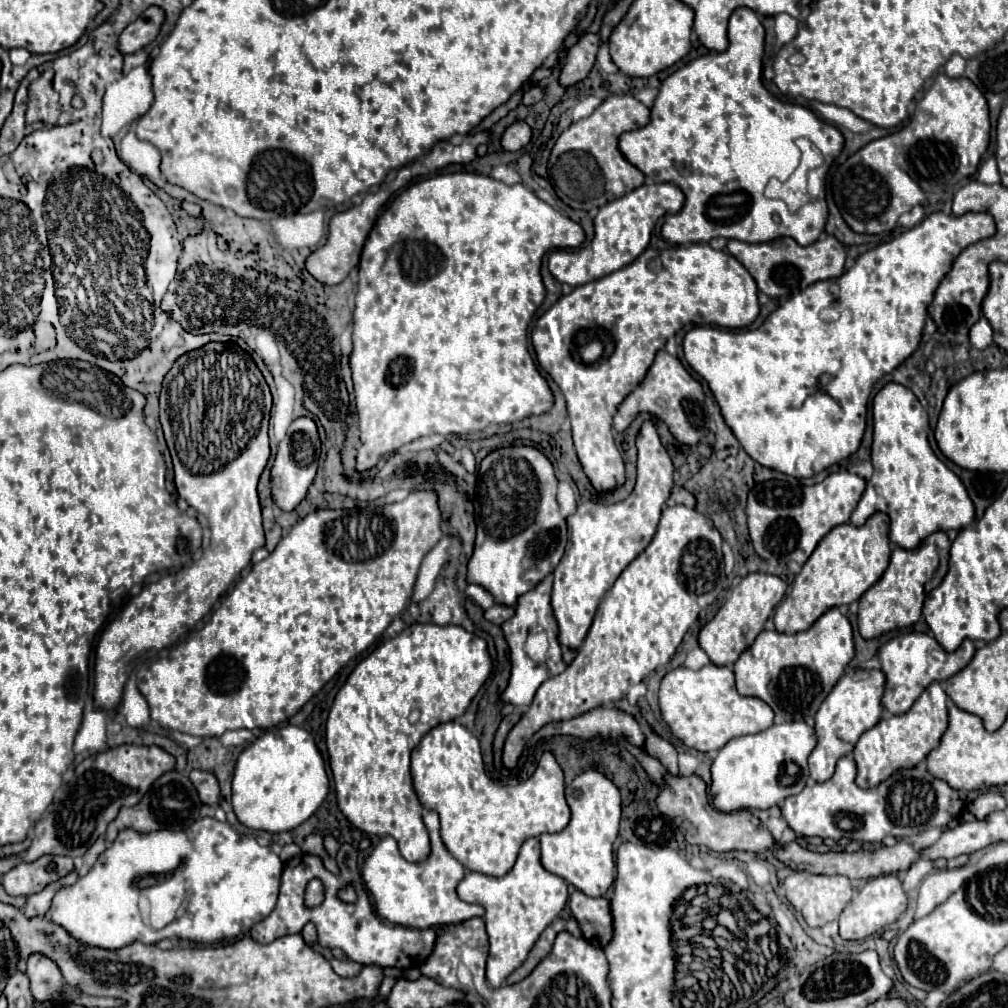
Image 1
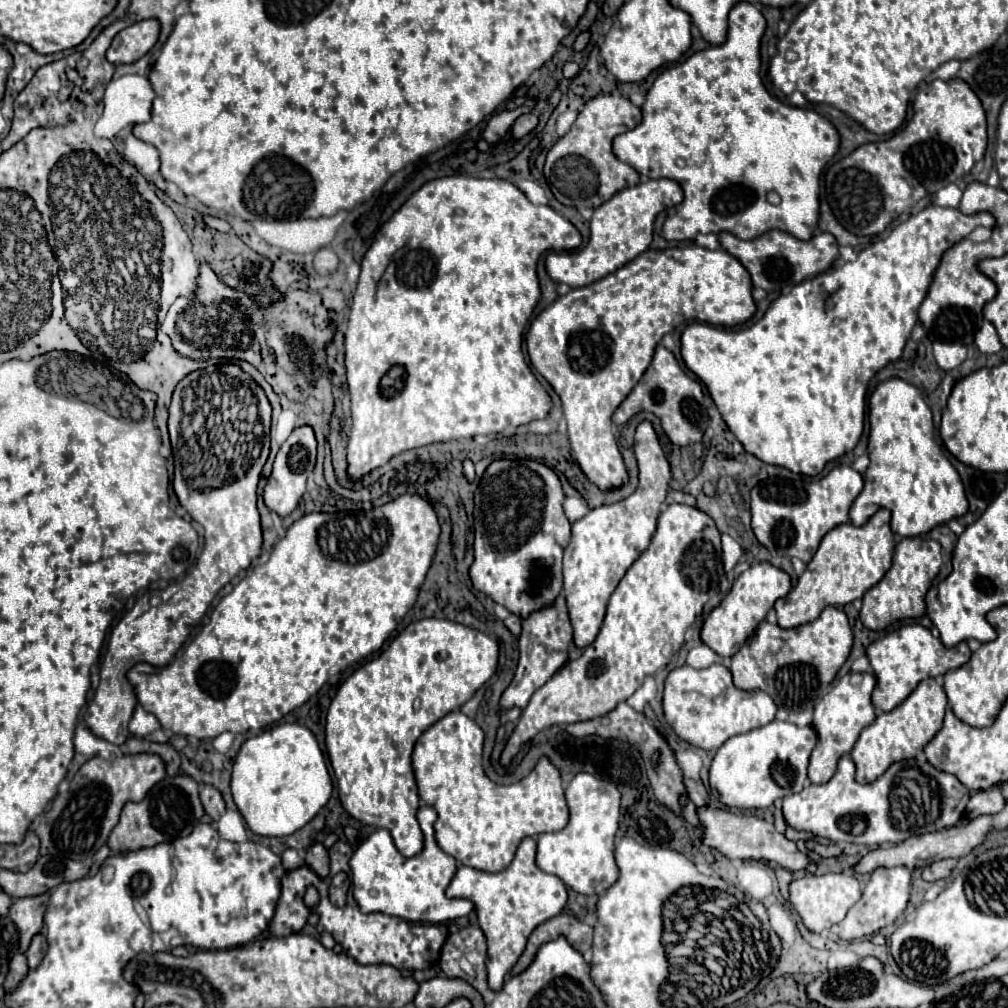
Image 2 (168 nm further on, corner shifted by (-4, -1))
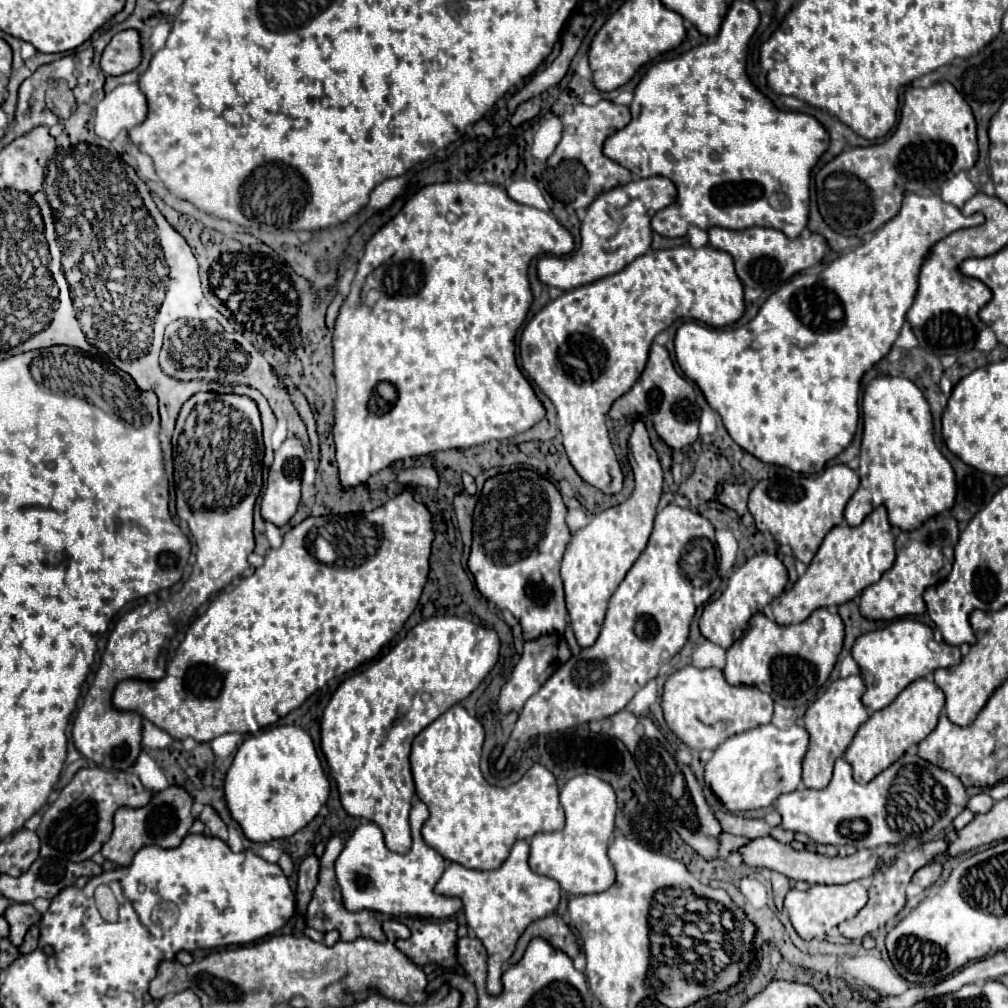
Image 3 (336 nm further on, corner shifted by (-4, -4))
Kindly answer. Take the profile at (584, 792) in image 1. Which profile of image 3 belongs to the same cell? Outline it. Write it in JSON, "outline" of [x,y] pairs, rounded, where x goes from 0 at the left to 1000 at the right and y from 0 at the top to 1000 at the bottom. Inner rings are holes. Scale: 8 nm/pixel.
{"outline":[[[587,768],[569,770],[558,782],[556,798],[562,806],[562,819],[554,825],[530,827],[526,833],[526,861],[532,867],[550,871],[567,889],[603,883],[611,873],[609,859],[601,847],[611,810],[611,788],[607,780]]]}

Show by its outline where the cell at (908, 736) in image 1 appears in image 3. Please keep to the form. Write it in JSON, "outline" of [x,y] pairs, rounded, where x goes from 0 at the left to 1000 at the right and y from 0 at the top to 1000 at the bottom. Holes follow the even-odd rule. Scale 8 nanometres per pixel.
{"outline":[[[913,673],[899,681],[883,700],[867,706],[863,714],[851,722],[845,738],[837,748],[837,752],[843,756],[847,764],[847,774],[853,778],[863,776],[875,764],[879,764],[879,760],[889,756],[903,740],[915,736],[929,722],[935,702],[937,687],[929,681],[927,675]]]}

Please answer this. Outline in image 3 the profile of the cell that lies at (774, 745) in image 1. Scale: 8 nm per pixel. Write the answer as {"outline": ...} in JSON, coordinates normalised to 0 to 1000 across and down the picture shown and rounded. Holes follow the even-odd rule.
{"outline":[[[768,718],[724,730],[700,758],[698,774],[722,806],[752,804],[770,796],[774,788],[788,786],[796,774],[796,756],[802,744],[802,726],[796,720],[774,724]]]}

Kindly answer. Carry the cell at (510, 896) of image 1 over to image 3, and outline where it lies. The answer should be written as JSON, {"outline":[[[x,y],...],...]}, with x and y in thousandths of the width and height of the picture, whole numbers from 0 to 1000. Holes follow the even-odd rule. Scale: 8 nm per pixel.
{"outline":[[[514,833],[504,849],[504,853],[486,865],[466,863],[458,857],[444,857],[435,879],[431,881],[438,889],[454,889],[460,895],[460,907],[464,919],[470,921],[472,929],[478,933],[483,944],[483,972],[484,986],[498,984],[498,956],[510,946],[514,931],[520,927],[522,919],[530,913],[542,911],[552,905],[556,897],[556,879],[552,873],[544,869],[536,869],[526,863],[526,837],[522,833]]]}

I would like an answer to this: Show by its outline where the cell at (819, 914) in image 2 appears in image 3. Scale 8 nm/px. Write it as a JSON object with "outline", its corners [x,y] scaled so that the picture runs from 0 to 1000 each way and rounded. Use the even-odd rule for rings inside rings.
{"outline":[[[847,873],[841,877],[808,877],[798,885],[786,881],[780,887],[778,899],[784,907],[784,915],[786,915],[788,923],[798,933],[806,933],[806,931],[817,931],[827,919],[849,909],[859,899],[859,895],[861,895],[859,881],[851,873]]]}

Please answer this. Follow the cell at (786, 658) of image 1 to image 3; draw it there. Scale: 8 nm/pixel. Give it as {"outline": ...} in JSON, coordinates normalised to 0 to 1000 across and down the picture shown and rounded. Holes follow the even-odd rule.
{"outline":[[[812,603],[794,619],[772,621],[758,609],[750,609],[744,615],[738,631],[720,645],[718,671],[726,681],[750,681],[764,688],[770,698],[780,702],[800,700],[817,683],[829,653],[837,639],[837,619],[831,609],[823,609],[820,603]]]}

